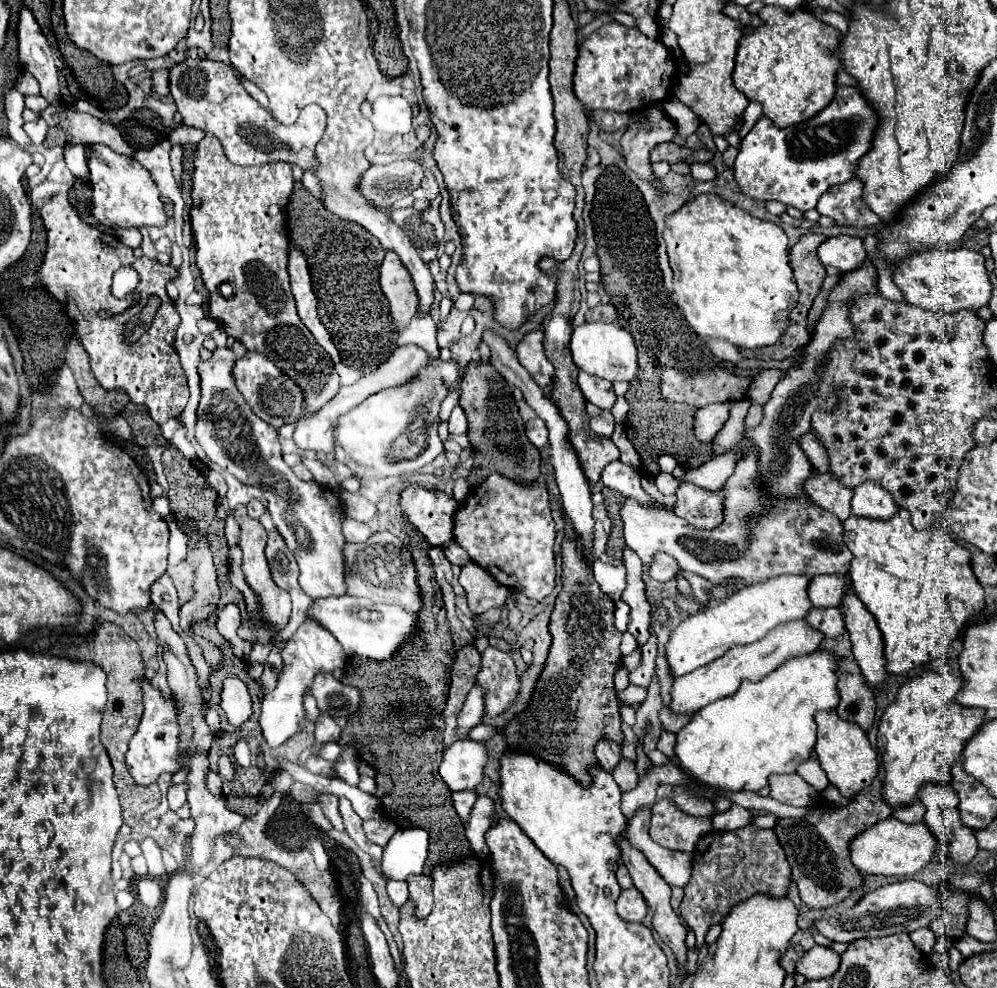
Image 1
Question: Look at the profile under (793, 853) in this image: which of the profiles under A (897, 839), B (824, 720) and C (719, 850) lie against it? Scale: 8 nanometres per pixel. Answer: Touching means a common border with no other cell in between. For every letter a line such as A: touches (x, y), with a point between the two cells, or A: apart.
A: touches (855, 837)
B: touches (857, 795)
C: touches (784, 853)

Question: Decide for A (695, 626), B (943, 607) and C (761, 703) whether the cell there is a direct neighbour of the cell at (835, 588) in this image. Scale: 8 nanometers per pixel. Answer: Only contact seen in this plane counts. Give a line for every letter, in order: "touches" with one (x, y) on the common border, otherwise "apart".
A: touches (807, 592)
B: touches (851, 581)
C: apart

